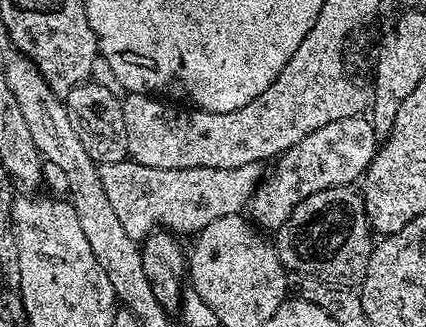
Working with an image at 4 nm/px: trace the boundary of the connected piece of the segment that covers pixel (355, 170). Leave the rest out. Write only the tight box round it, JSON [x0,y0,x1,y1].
[248,128,380,232]

